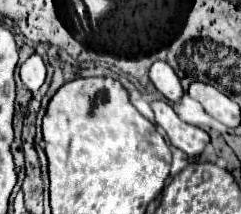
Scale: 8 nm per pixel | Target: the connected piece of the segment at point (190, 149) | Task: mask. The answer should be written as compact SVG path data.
M154 101L152 103L152 111L156 115L156 123L166 131L170 143L178 149L182 149L188 157L196 157L200 155L206 145L210 143L210 137L206 131L184 123L176 111L172 109L170 103L166 101Z

